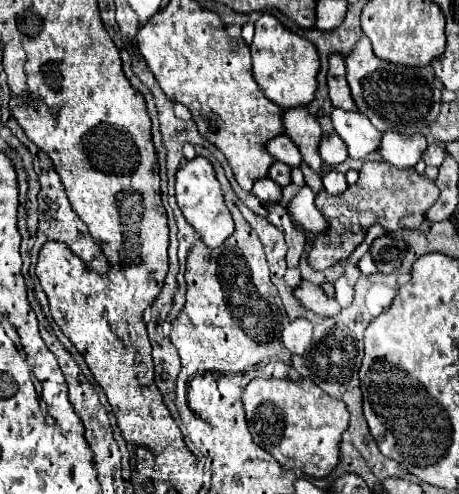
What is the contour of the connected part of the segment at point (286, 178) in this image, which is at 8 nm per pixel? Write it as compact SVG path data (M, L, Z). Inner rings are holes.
M275 161L269 169L268 177L284 187L291 183L291 167L280 161Z

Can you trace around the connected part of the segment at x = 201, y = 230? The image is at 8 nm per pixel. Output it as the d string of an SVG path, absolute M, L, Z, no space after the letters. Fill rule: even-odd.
M196 156L194 160L184 162L176 172L174 190L176 190L176 202L178 202L184 218L188 220L188 224L192 224L192 228L200 234L202 242L208 248L220 246L234 232L234 222L230 216L230 210L224 204L220 182L216 180L214 168L208 158Z

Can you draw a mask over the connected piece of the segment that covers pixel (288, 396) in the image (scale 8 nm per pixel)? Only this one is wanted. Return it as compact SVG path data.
M254 378L242 396L246 420L254 442L270 452L284 470L296 470L306 476L326 478L338 464L340 436L348 428L348 408L328 396L314 382Z

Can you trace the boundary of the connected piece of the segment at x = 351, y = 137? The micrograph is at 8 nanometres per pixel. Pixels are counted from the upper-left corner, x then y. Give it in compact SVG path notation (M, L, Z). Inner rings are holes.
M334 108L330 114L330 120L336 134L348 146L350 158L362 160L378 148L382 134L370 124L366 116L362 116L362 112L346 112L346 110Z

